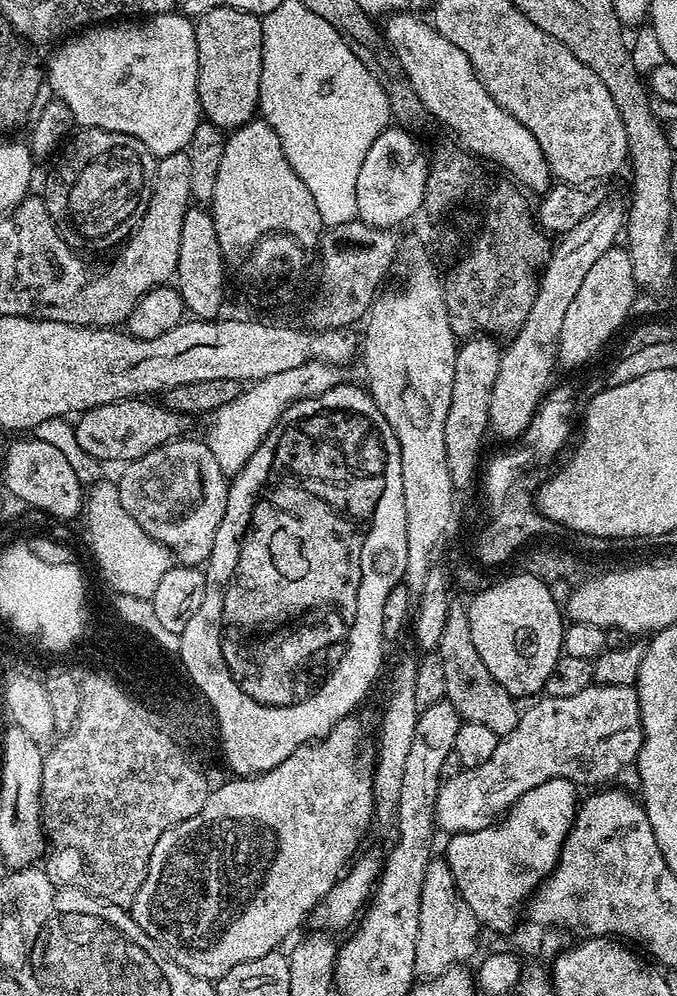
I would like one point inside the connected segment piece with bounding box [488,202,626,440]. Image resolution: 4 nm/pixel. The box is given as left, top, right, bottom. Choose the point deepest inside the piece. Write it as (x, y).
(525, 367)

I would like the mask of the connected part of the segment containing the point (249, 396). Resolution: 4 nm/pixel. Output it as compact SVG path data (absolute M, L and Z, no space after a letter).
M309 362L294 370L270 374L270 378L262 378L245 387L240 396L234 398L234 402L211 413L212 425L208 428L206 443L214 458L218 458L218 466L222 466L225 476L231 478L239 472L241 466L252 457L256 447L268 437L270 429L293 400L305 394L319 394L332 387L332 368L333 365L328 362Z

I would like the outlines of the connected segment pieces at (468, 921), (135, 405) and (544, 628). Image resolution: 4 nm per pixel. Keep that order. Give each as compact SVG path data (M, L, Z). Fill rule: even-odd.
M429 859L426 878L422 878L420 895L420 921L416 943L416 975L420 978L441 976L450 968L463 965L476 952L476 939L482 933L482 925L474 910L466 906L456 889L454 874L450 874L447 859Z
M148 398L115 400L112 404L103 404L79 413L74 424L79 446L101 462L131 462L150 454L150 450L158 450L158 446L168 444L171 440L181 439L187 433L184 431L188 428L189 417L173 412L163 403L151 404L150 401Z
M518 570L513 576L502 577L497 584L492 584L489 588L481 587L471 597L473 600L466 604L474 650L478 650L482 662L486 662L486 670L490 670L490 674L494 674L497 682L514 698L532 695L535 697L543 693L544 684L562 658L566 620L562 615L561 605L560 608L556 605L551 590L553 589L548 582L539 580L531 571Z

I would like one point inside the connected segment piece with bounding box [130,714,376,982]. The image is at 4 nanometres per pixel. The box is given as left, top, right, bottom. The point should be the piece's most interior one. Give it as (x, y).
(225, 887)

